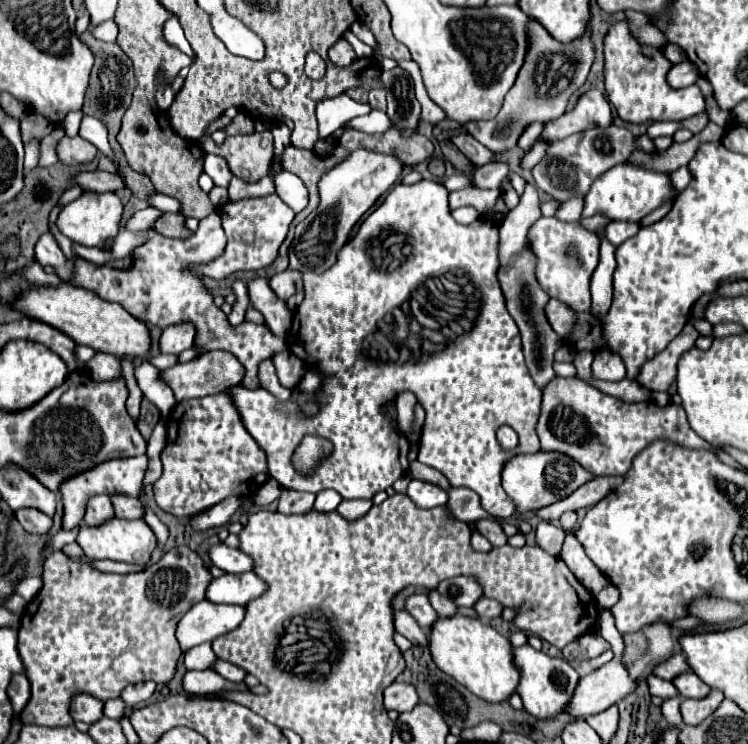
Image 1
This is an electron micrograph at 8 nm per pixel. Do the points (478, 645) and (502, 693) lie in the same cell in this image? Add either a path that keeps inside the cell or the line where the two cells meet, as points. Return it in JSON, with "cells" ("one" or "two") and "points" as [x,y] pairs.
{"cells":"one","points":[[481,672],[502,688]]}

